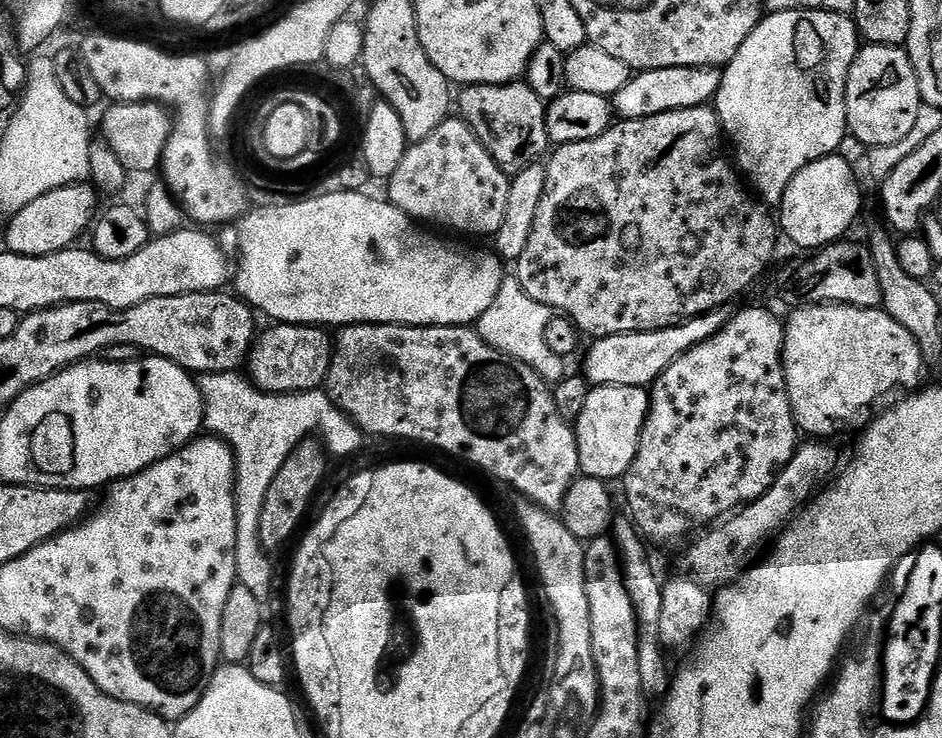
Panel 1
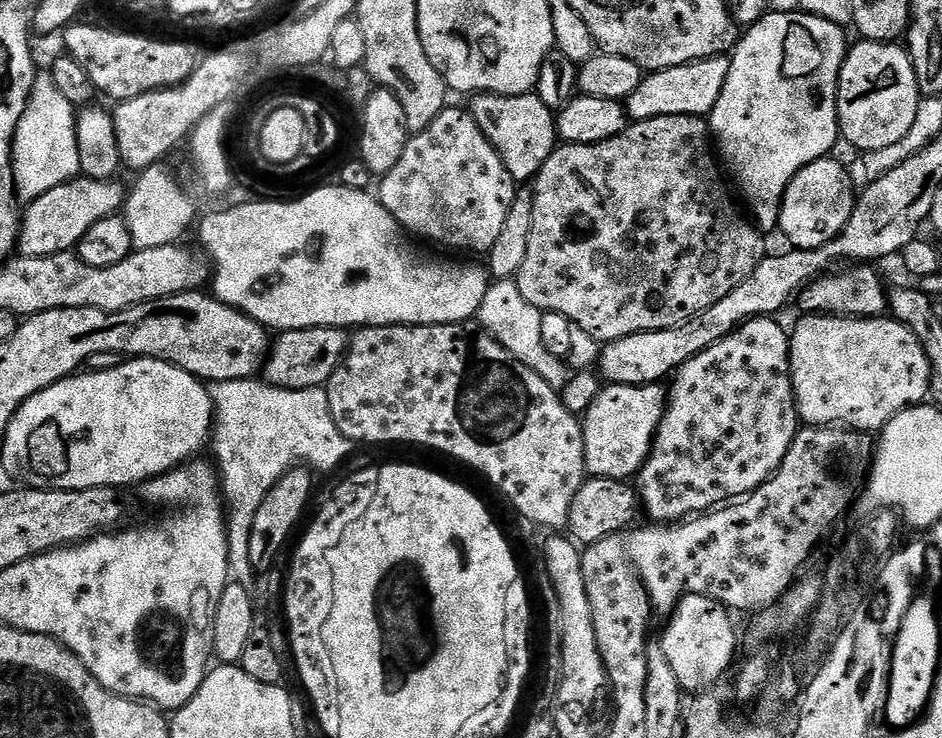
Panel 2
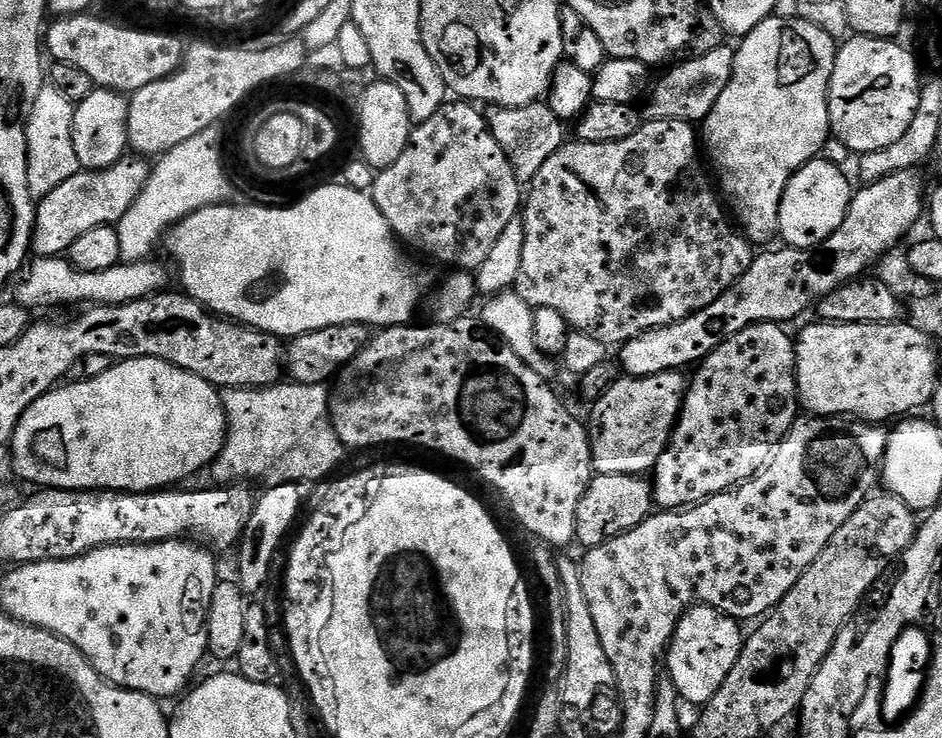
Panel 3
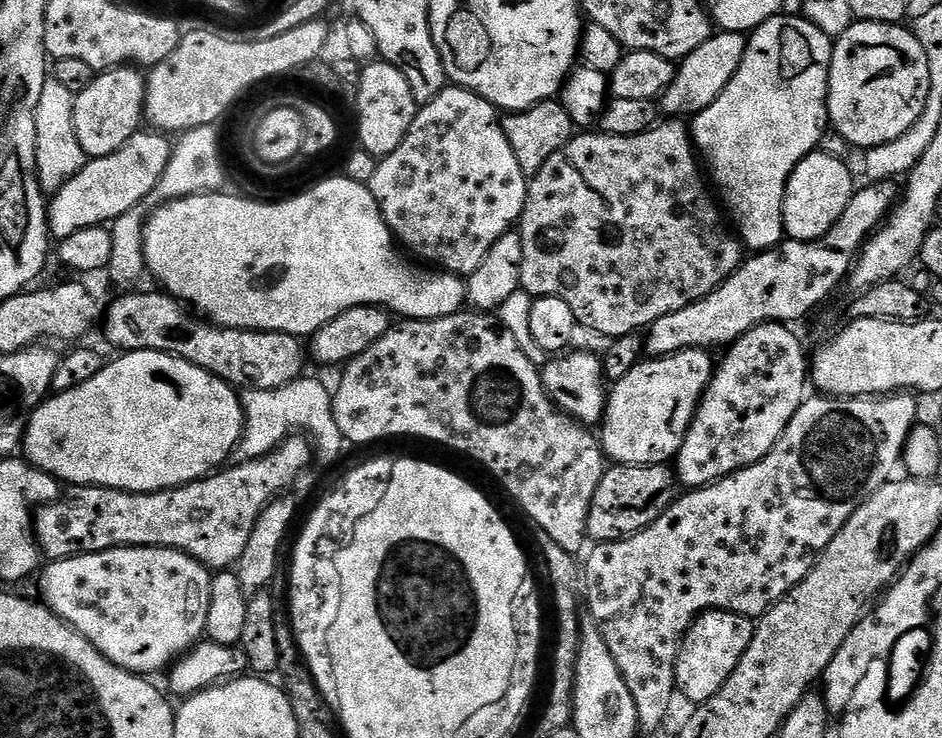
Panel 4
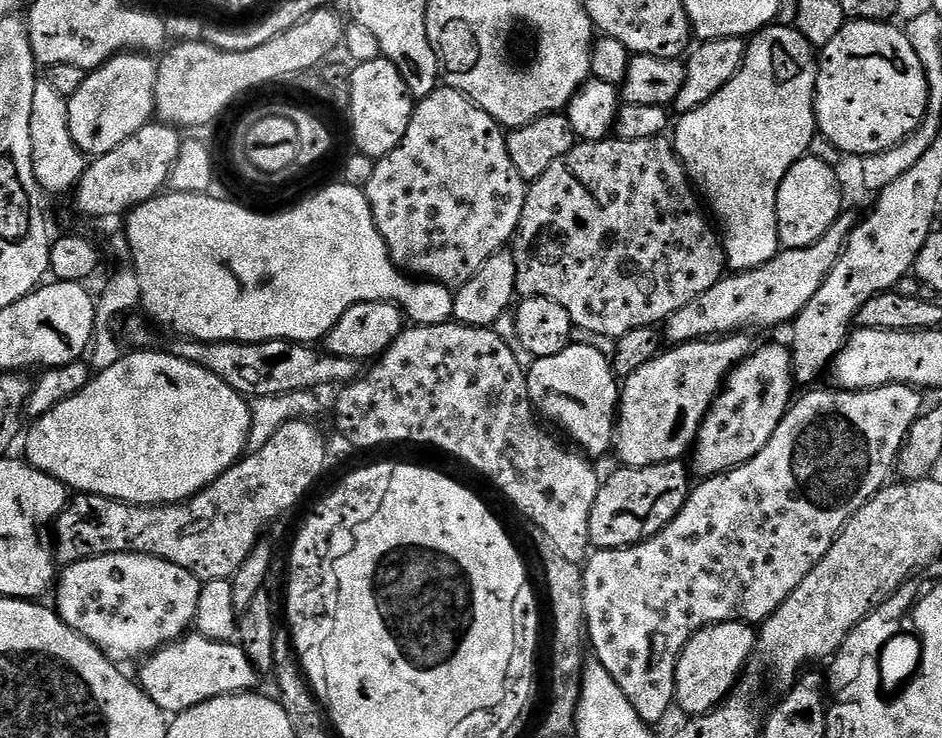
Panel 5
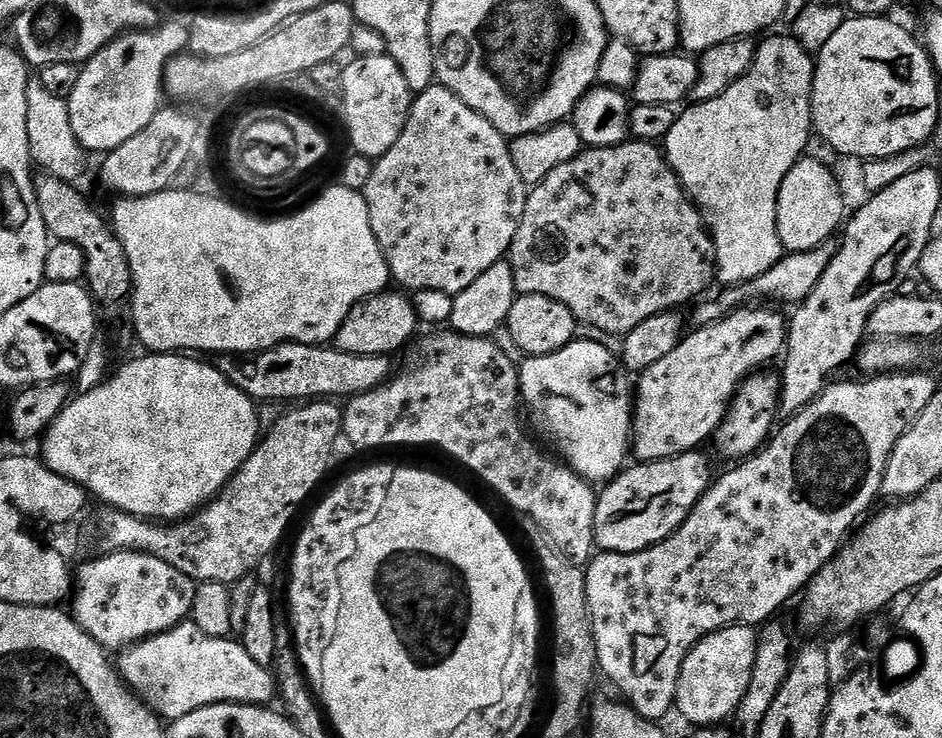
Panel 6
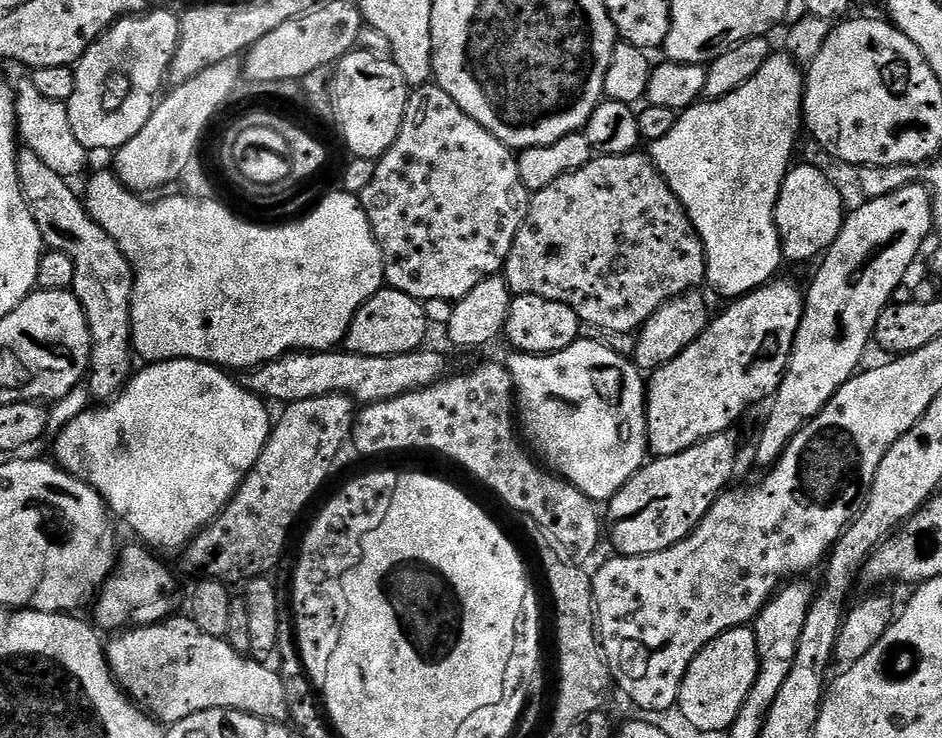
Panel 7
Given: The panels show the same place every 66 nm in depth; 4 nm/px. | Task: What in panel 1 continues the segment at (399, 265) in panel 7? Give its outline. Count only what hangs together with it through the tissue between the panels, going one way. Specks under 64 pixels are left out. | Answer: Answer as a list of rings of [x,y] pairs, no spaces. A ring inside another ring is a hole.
[[[449,118],[442,122],[442,126],[438,126],[438,130],[434,130],[434,134],[430,134],[430,138],[409,143],[402,163],[398,165],[398,170],[394,170],[394,174],[388,177],[386,187],[387,199],[393,206],[417,222],[423,222],[425,225],[437,224],[440,228],[449,228],[450,231],[461,232],[464,236],[492,238],[502,226],[502,218],[506,218],[510,176],[502,171],[498,162],[494,162],[486,146],[478,142],[465,120]]]

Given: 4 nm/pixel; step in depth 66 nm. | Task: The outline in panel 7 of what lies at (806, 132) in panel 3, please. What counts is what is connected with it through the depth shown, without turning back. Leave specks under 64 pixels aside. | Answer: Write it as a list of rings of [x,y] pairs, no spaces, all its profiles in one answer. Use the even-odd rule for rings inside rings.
[[[773,51],[750,82],[722,98],[704,98],[691,108],[683,109],[677,115],[670,134],[651,141],[653,164],[664,176],[670,190],[674,190],[678,202],[682,202],[694,230],[704,243],[708,263],[707,287],[712,287],[720,296],[739,298],[756,288],[763,288],[779,273],[776,271],[780,264],[785,263],[776,225],[776,203],[782,182],[789,168],[793,167],[792,155],[798,152],[796,139],[802,133],[805,79],[801,65],[787,51]]]

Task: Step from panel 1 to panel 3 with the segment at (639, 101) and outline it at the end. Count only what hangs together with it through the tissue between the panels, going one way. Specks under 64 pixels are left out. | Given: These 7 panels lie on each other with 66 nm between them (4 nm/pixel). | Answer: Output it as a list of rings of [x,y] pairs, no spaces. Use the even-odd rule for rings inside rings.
[[[721,42],[717,44],[714,50],[710,50],[706,54],[702,54],[701,56],[694,56],[687,60],[681,60],[675,66],[669,67],[667,69],[668,72],[664,77],[661,78],[660,81],[653,83],[651,85],[650,91],[646,97],[646,105],[648,104],[648,112],[646,108],[646,116],[648,120],[677,120],[678,122],[686,122],[687,124],[695,125],[697,122],[702,122],[705,118],[710,114],[710,110],[714,110],[714,102],[718,102],[718,98],[722,98],[722,90],[726,90],[726,86],[730,82],[730,78],[734,74],[734,58],[736,57],[736,48],[730,46],[727,48],[727,43]]]

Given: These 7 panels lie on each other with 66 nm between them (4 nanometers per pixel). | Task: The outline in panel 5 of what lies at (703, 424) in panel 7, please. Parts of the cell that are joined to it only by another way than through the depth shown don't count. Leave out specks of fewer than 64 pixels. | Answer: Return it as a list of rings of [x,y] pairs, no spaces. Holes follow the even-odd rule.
[[[748,334],[695,340],[661,351],[623,381],[616,417],[614,456],[625,468],[658,466],[689,455],[724,379],[754,351]]]

